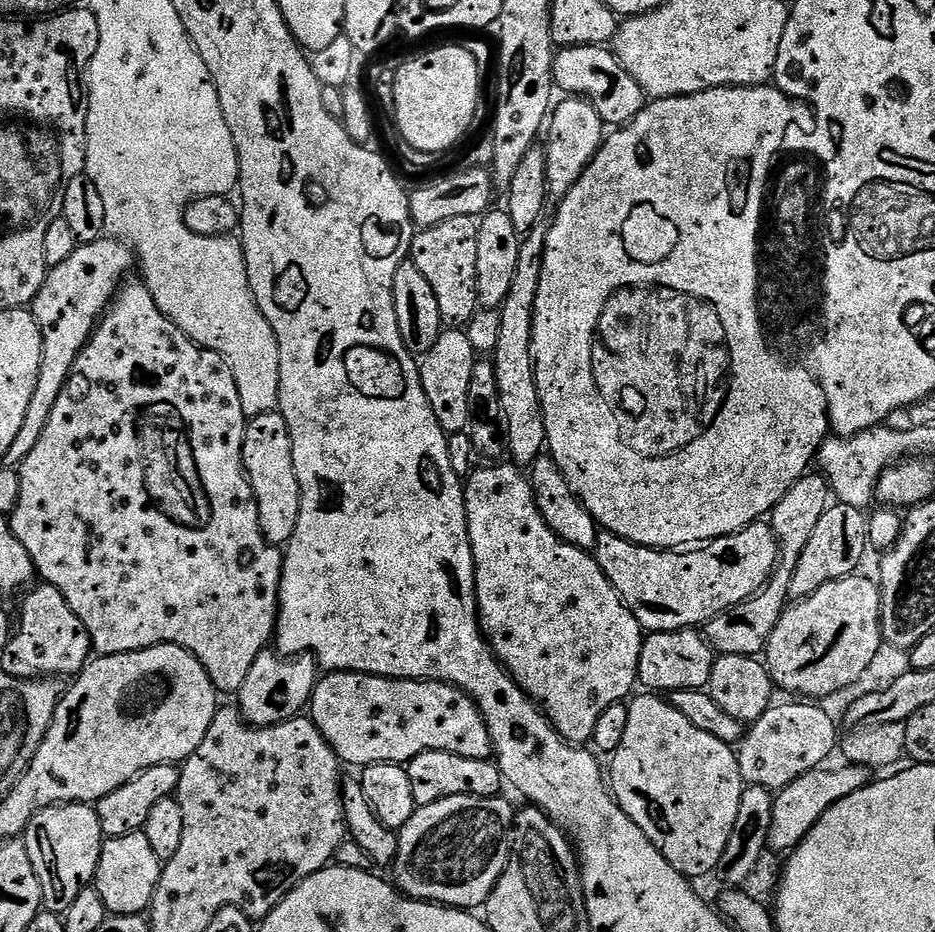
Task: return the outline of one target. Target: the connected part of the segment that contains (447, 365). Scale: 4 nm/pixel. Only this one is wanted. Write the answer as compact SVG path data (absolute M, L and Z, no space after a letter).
M464 330L441 331L438 342L430 346L430 350L419 361L420 381L426 394L426 402L430 402L430 410L434 410L434 418L445 432L463 432L473 419L470 410L470 378L474 378L474 366L478 354L474 346L470 346L470 338Z

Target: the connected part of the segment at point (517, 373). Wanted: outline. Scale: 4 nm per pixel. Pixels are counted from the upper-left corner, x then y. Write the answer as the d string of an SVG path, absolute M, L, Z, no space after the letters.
M537 226L527 233L520 241L518 254L518 270L514 274L514 283L510 285L510 294L506 294L506 302L501 304L500 329L498 330L498 346L494 353L496 366L496 381L498 382L498 398L502 398L502 411L508 423L508 438L506 452L517 465L530 466L539 458L546 448L546 426L540 409L538 386L536 385L536 367L532 361L532 319L534 318L534 298L538 294L538 282L542 270L544 256L544 238L546 232L543 227Z

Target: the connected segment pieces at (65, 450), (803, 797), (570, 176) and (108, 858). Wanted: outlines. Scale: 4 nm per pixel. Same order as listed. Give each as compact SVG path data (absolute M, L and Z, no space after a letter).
M128 282L121 287L118 299L104 313L102 319L97 323L96 330L88 340L88 345L78 354L74 362L72 372L68 376L68 381L64 384L63 390L58 394L54 406L50 410L50 418L46 422L46 430L42 430L42 438L38 438L38 446L26 454L26 458L20 463L20 493L18 494L18 506L10 514L12 529L14 534L18 534L18 542L30 550L30 558L36 567L36 575L41 581L50 586L54 586L66 598L70 610L82 618L82 626L92 639L92 650L96 656L113 656L114 654L126 654L127 652L137 652L152 648L155 644L177 644L186 649L190 654L197 656L202 662L202 666L210 674L212 684L216 687L217 693L232 692L239 693L242 682L246 682L246 674L250 674L250 666L254 666L254 658L262 654L273 643L276 634L276 616L280 612L280 579L282 578L282 566L284 565L284 553L275 544L268 543L264 539L260 523L258 522L258 502L254 498L252 483L248 481L248 472L244 469L244 459L242 458L242 446L244 445L244 425L246 417L242 410L242 398L238 398L238 386L234 382L232 367L225 362L214 350L200 348L154 302L150 290L142 282Z
M845 763L844 768L828 768L821 766L802 774L802 778L794 778L790 786L779 789L775 793L774 822L770 822L767 847L773 852L791 853L810 834L810 830L834 806L834 802L842 802L842 798L850 798L854 790L862 790L874 779L873 769L857 764Z
M564 98L550 112L550 123L546 128L546 178L548 194L553 201L564 199L568 191L578 182L580 175L596 157L596 152L606 139L604 119L594 110L590 101L583 98Z
M143 830L131 832L125 836L113 836L105 839L94 887L102 894L102 902L113 916L135 916L147 913L152 907L152 899L160 881L162 862L150 846Z

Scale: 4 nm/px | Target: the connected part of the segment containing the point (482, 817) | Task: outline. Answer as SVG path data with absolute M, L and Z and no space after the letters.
M503 795L491 796L490 798L482 798L481 796L451 796L450 798L442 798L433 804L419 805L416 812L410 818L410 822L406 822L406 826L402 826L398 829L396 863L391 865L390 868L390 872L396 875L396 877L394 877L396 887L399 888L404 895L411 896L413 900L426 900L430 904L442 904L450 908L476 910L479 904L480 907L487 905L490 894L498 882L498 878L502 878L502 874L508 865L508 859L512 856L517 809L515 807L512 808L511 802L504 799L505 797Z

